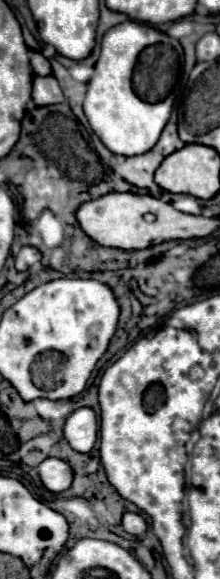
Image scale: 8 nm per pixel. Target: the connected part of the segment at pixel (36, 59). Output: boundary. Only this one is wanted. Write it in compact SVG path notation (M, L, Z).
M32 52L30 64L32 64L32 68L34 68L34 74L38 74L38 76L46 76L46 74L52 72L52 70L50 70L50 62L48 62L40 52Z

